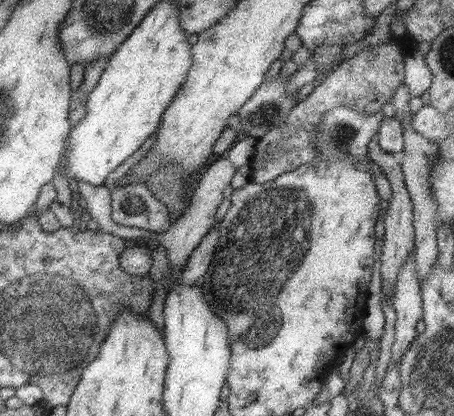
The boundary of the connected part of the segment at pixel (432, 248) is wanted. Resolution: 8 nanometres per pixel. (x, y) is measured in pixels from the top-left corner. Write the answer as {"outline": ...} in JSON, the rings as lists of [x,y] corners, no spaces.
{"outline":[[[403,80],[399,82],[397,90],[393,92],[389,100],[389,104],[393,110],[390,115],[393,118],[397,118],[401,122],[402,136],[403,136],[403,148],[404,152],[402,164],[400,169],[403,175],[403,182],[408,196],[412,202],[412,227],[414,228],[414,250],[415,250],[415,276],[419,283],[425,276],[431,274],[433,270],[433,262],[436,262],[436,256],[438,255],[438,248],[436,244],[436,224],[435,224],[435,207],[437,202],[433,200],[433,196],[430,194],[428,188],[429,182],[429,167],[433,163],[433,157],[437,157],[437,144],[423,138],[420,134],[417,134],[413,128],[411,128],[411,119],[413,119],[413,112],[409,110],[409,99],[411,94],[407,90],[407,86],[403,84]]]}

